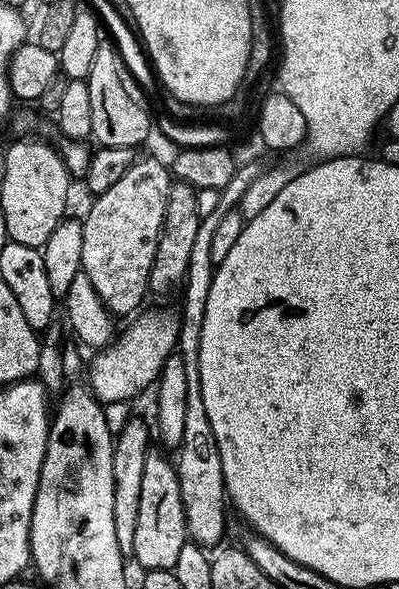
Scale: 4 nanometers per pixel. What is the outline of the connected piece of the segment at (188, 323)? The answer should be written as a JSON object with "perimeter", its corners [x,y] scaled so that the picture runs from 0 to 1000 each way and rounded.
{"perimeter":[[[609,277],[594,289],[591,295],[581,295],[581,309],[571,309],[571,316],[561,316],[551,326],[551,345],[541,350],[531,362],[509,367],[499,392],[489,402],[489,414],[481,418],[479,443],[474,458],[466,462],[466,480],[456,489],[456,523],[451,521],[449,543],[454,557],[446,562],[446,589],[444,599],[461,615],[461,628],[469,637],[469,706],[461,715],[461,744],[451,752],[441,771],[439,795],[446,808],[446,822],[451,822],[451,842],[461,859],[466,902],[474,915],[514,930],[531,930],[556,913],[566,896],[566,862],[571,869],[571,852],[559,825],[559,793],[551,783],[549,759],[541,757],[539,739],[531,737],[529,716],[521,713],[521,703],[511,698],[511,676],[501,660],[501,628],[499,628],[499,587],[501,564],[509,560],[511,525],[521,513],[521,496],[529,492],[529,479],[536,470],[539,450],[529,445],[529,421],[534,392],[551,384],[554,372],[564,363],[589,358],[604,348],[612,336],[612,323],[622,323],[622,316],[632,316],[632,309],[642,309],[642,302],[652,297],[652,285],[637,278]]]}

